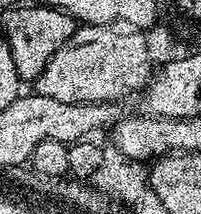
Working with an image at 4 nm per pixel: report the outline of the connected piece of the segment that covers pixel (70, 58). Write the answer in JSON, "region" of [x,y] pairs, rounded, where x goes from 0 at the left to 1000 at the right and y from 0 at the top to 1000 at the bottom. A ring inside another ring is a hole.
{"region":[[[398,112],[368,164],[303,220],[284,220],[264,276],[244,276],[224,332],[204,332],[204,350],[164,388],[169,430],[244,463],[303,463],[303,481],[592,481],[607,453],[632,453],[647,435],[706,439],[761,355],[751,248],[731,234],[731,192],[711,173],[726,168],[706,150],[617,145],[552,117]]]}

